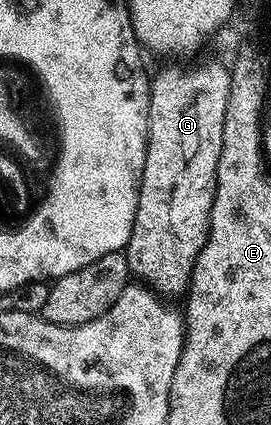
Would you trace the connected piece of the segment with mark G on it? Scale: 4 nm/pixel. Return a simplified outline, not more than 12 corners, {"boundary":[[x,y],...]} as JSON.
{"boundary":[[227,65],[150,81],[126,247],[181,297],[210,233]]}

